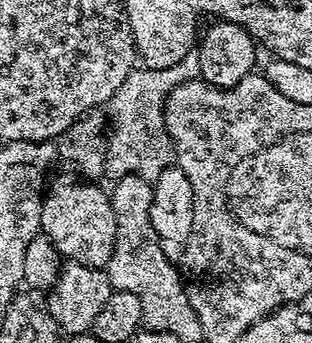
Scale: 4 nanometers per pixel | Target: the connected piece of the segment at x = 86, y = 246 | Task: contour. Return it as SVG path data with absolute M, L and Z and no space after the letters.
M60 176L47 185L43 193L44 205L40 215L40 232L52 243L65 261L107 269L110 254L114 254L114 210L107 191L94 188L93 183L79 184L72 176Z

